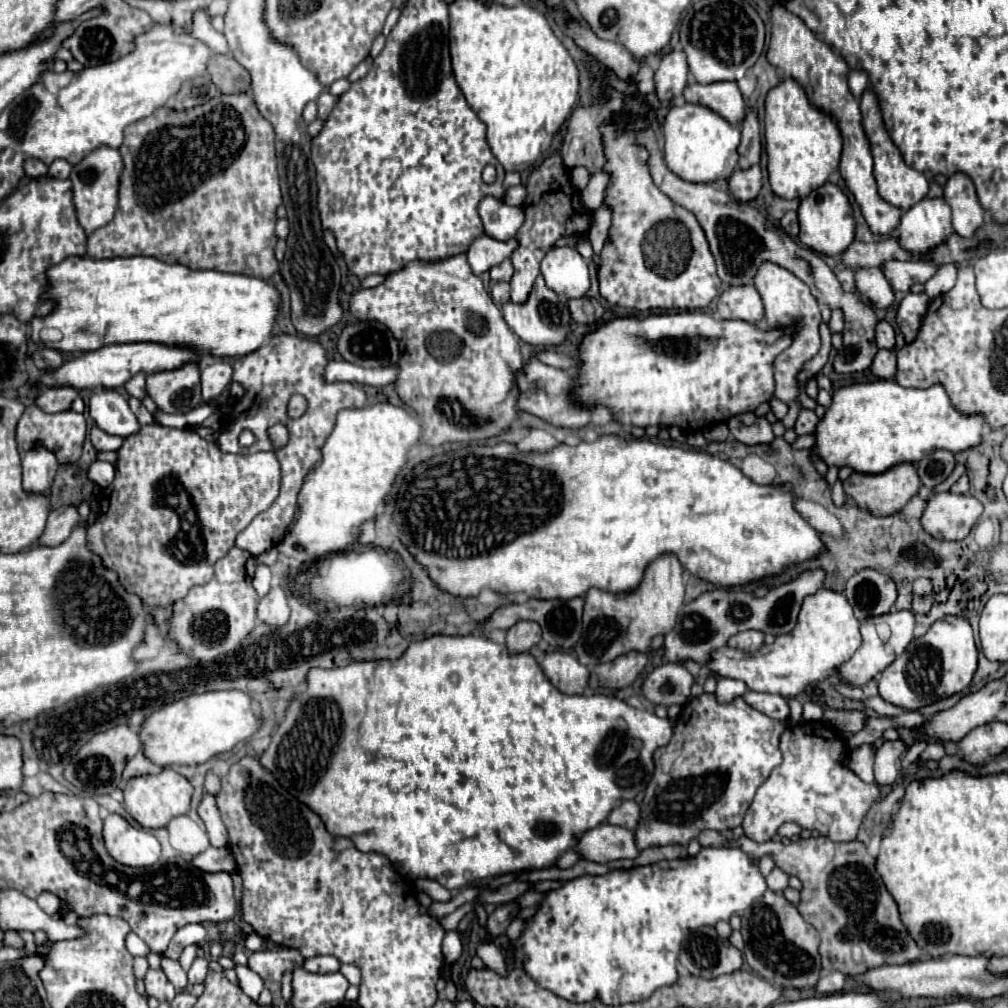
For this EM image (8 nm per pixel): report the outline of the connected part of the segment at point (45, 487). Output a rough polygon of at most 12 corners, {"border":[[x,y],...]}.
{"border":[[45,448],[25,452],[23,490],[49,492],[59,468]]}

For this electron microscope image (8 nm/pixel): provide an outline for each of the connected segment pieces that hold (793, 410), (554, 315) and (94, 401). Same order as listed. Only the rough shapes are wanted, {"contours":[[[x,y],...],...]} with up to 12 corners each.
{"contours":[[[763,264],[765,330],[791,328],[775,360],[775,396],[793,428],[799,372],[819,352],[819,304],[789,270]],[[537,276],[523,304],[507,302],[503,316],[527,344],[561,344],[569,312]],[[113,388],[91,394],[89,414],[107,434],[139,430],[127,398]]]}

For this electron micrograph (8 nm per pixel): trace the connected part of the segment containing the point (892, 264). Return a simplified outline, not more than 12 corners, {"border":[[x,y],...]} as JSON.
{"border":[[883,262],[883,274],[893,290],[909,292],[935,274],[933,262]]}

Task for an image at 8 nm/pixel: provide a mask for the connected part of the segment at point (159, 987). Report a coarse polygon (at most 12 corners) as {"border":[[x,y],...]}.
{"border":[[147,970],[147,994],[173,1002],[177,994],[163,970]]}

